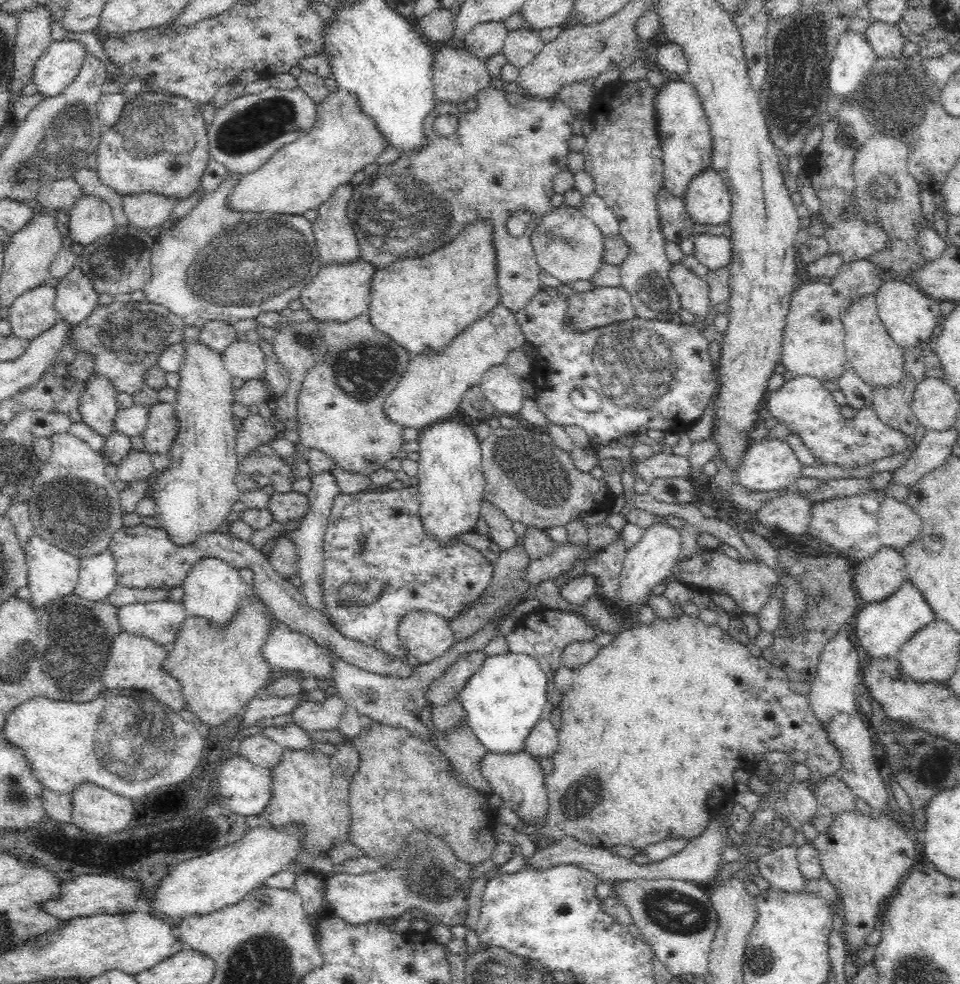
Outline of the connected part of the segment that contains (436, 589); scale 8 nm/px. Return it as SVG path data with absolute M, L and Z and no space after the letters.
M409 484L408 487L389 491L374 490L356 492L354 494L339 493L334 499L331 508L331 515L324 534L323 545L325 562L323 563L323 582L321 583L321 588L323 589L323 600L325 603L324 616L326 616L346 638L356 640L366 646L372 646L380 651L384 651L384 653L393 658L400 658L405 661L409 651L403 646L400 637L397 635L400 620L414 610L428 610L447 620L454 618L456 614L461 613L460 610L462 610L462 606L470 605L485 593L492 580L494 570L494 566L492 566L476 548L472 548L472 546L468 546L468 544L460 540L454 542L454 544L441 544L438 540L435 540L432 535L427 534L420 517L418 494L419 490L416 484Z

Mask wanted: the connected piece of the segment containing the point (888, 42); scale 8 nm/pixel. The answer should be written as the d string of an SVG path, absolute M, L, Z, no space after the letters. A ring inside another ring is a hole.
M871 20L864 35L878 57L902 60L907 42L896 24Z

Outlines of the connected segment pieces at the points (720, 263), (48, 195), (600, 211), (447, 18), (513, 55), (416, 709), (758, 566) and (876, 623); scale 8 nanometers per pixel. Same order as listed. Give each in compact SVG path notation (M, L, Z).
M694 233L693 237L693 255L704 263L709 271L729 266L732 256L730 235Z
M64 178L41 187L36 201L46 209L69 212L82 196L84 192L73 178Z
M592 193L583 196L578 208L586 218L590 219L601 230L605 238L619 234L618 218L598 194Z
M438 8L420 16L416 21L416 29L425 34L425 40L429 42L447 42L450 45L456 44L454 39L454 15L445 8Z
M519 28L509 31L501 52L509 64L520 69L534 61L544 46L545 42L536 30Z
M532 587L526 593L523 593L520 597L513 599L510 603L504 604L492 618L490 622L480 628L476 634L469 636L468 638L458 641L452 648L450 648L446 654L442 654L441 658L437 660L420 664L415 668L415 674L408 676L408 678L394 678L393 676L382 676L378 674L368 673L356 666L352 666L336 656L336 653L330 652L332 655L332 672L331 678L334 680L337 694L347 704L356 708L356 712L359 715L366 714L374 722L379 722L385 725L393 727L402 727L412 731L414 735L424 739L426 743L431 744L431 738L434 733L420 721L419 713L428 706L426 702L426 691L428 687L432 685L435 678L440 678L440 675L444 674L448 668L458 659L466 654L466 652L476 652L476 650L482 650L490 642L491 638L496 637L496 631L499 627L497 620L500 617L505 617L508 613L514 613L513 610L522 602L526 602L528 598L535 598L536 588Z
M700 547L697 554L685 562L681 562L678 558L677 564L672 568L672 573L676 576L676 581L696 590L722 591L734 600L738 608L742 608L743 612L748 614L760 612L762 606L768 603L772 597L772 590L780 587L780 578L774 569L757 560L754 562L742 559L733 560L726 556L720 548Z
M906 580L895 594L883 602L869 603L856 616L854 632L858 644L866 650L869 659L896 659L900 647L923 626L935 620L935 614L924 599L924 595Z

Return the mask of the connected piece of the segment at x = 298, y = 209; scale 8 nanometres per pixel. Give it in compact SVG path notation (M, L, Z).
M339 88L329 94L317 105L316 122L312 129L304 133L294 142L281 146L260 168L246 175L240 175L238 184L228 196L226 206L236 212L273 212L274 214L303 214L307 210L316 209L332 192L350 182L358 171L367 164L376 162L379 154L389 142L378 131L372 117L360 111L358 99L354 93Z

